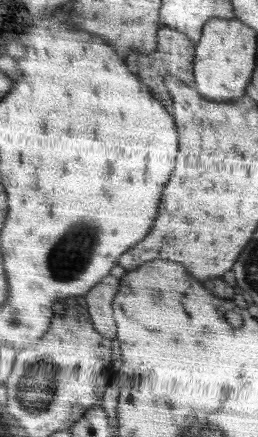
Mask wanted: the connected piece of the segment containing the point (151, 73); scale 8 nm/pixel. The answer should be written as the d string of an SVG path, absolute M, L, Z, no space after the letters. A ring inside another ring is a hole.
M168 26L164 27L160 30L159 49L152 55L132 53L130 59L128 59L128 63L130 63L132 71L136 71L136 73L152 87L154 95L156 95L160 101L168 103L168 107L170 107L170 105L174 105L174 97L172 97L170 88L167 86L167 76L177 75L186 81L186 83L196 83L195 59L198 45L184 32L170 29ZM164 27L166 27L166 29L164 29ZM144 63L146 63L146 65L144 65Z

